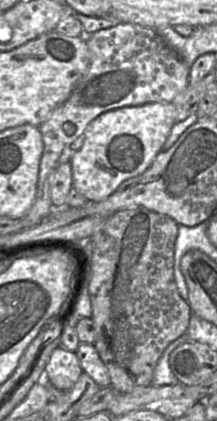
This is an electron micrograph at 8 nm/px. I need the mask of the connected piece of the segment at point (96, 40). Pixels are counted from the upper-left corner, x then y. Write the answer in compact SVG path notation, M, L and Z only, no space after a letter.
M118 23L111 28L102 29L102 30L99 30L99 31L91 34L89 39L87 40L87 45L89 47L89 66L88 66L86 73L79 79L79 81L75 85L74 89L72 90L70 96L68 97L68 99L63 104L58 106L48 116L48 118L43 122L43 124L39 127L42 137L43 137L44 150L43 150L43 154L42 154L42 157L40 160L36 196L35 196L34 202L33 202L30 210L23 217L23 218L25 218L25 220L28 220L28 228L34 227L37 224L39 224L41 221L43 221L44 219L48 218L52 212L52 209L56 210L56 209L65 208L65 207L53 206L53 204L51 202L51 197L50 197L49 178L50 178L51 174L56 170L57 167L59 167L63 163L70 162L71 157L73 155L73 143L84 133L84 131L87 129L88 125L94 119L96 119L98 116L100 116L101 114L103 114L105 112L108 112L108 111L111 111L114 109L118 109L118 108L122 108L122 107L144 105L144 104L152 103L152 102L169 102L169 103L171 103L189 85L190 68L182 60L182 58L157 34L156 29L149 28L149 27L143 27L138 24L133 24L133 23Z

